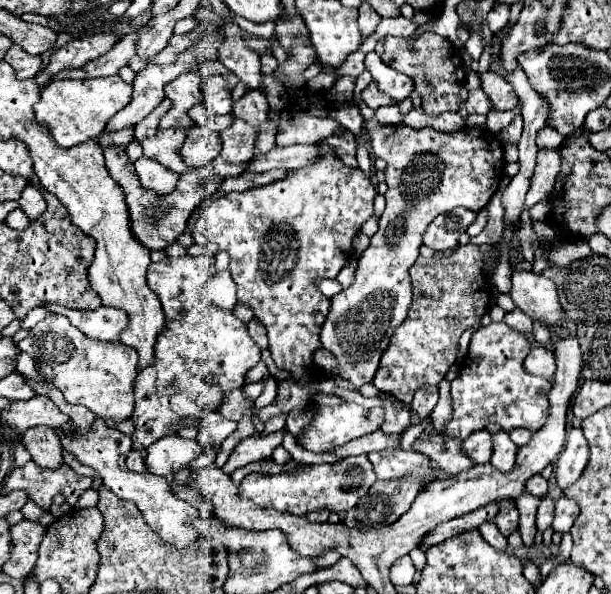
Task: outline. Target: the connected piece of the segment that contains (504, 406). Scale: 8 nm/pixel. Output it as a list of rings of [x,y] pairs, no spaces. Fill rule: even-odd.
[[[490,323],[476,331],[468,347],[468,357],[460,365],[460,375],[452,381],[452,419],[448,421],[444,433],[454,439],[466,439],[470,433],[486,429],[488,423],[496,423],[504,431],[512,431],[518,427],[538,431],[548,415],[548,391],[552,389],[552,383],[524,371],[522,363],[528,353],[530,341],[526,339],[526,335],[510,329],[506,323]]]

